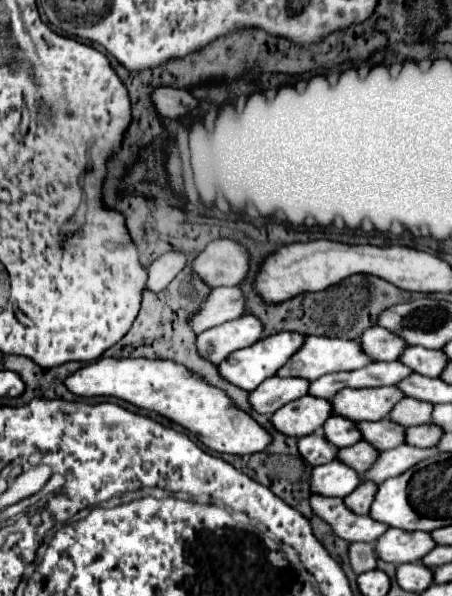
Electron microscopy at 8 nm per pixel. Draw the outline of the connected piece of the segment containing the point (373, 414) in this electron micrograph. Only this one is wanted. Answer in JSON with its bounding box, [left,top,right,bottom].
[332,386,404,422]

